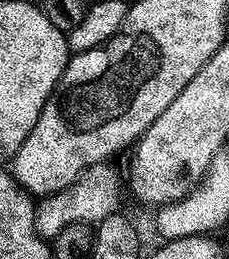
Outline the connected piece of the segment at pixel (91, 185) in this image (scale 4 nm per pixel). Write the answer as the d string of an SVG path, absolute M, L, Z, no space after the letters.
M102 162L99 164L93 164L90 168L85 168L83 170L83 174L79 174L79 178L75 178L75 182L71 182L71 186L67 186L63 190L59 190L55 194L51 194L50 196L42 196L40 199L36 201L35 207L33 209L33 225L37 229L39 235L52 238L59 234L59 230L63 230L63 226L71 226L72 224L87 224L90 226L96 226L103 218L107 218L111 215L111 213L118 211L122 206L121 204L121 182L123 186L123 176L120 176L119 173L116 172L115 169L112 168L112 163Z

